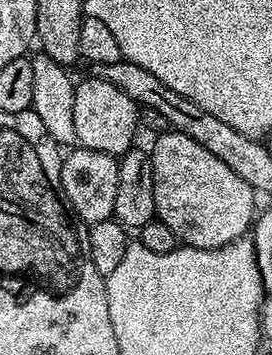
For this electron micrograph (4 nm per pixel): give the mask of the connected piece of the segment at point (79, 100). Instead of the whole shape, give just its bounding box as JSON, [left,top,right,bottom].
[74,75,138,158]

